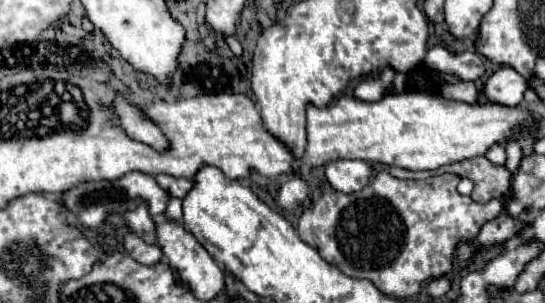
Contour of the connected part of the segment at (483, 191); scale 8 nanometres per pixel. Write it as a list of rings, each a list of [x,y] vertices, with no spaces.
[[[486,156],[452,162],[438,170],[426,170],[426,172],[408,172],[408,170],[402,170],[396,166],[388,168],[388,174],[392,174],[394,178],[402,178],[402,180],[406,180],[406,178],[420,180],[420,178],[428,178],[428,176],[436,176],[436,174],[444,174],[444,172],[452,172],[452,174],[472,180],[474,182],[472,198],[474,198],[474,202],[480,202],[480,204],[486,204],[492,198],[502,198],[510,192],[512,172],[506,166],[494,166]]]

